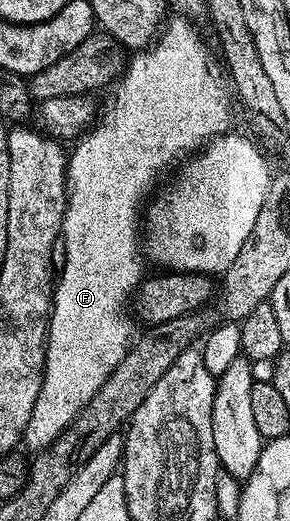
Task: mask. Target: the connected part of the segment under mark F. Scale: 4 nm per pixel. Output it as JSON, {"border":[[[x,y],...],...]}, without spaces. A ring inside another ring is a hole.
{"border":[[[171,19],[166,21],[154,43],[136,51],[132,55],[135,57],[126,61],[119,79],[113,85],[115,93],[107,109],[104,112],[102,109],[90,131],[69,152],[65,181],[67,208],[63,211],[61,233],[63,269],[60,272],[58,269],[53,284],[41,390],[37,394],[37,402],[33,402],[33,414],[29,414],[22,438],[22,443],[28,444],[35,454],[48,448],[83,413],[85,406],[93,402],[101,386],[105,386],[107,379],[117,370],[117,366],[121,366],[133,347],[131,335],[135,328],[127,313],[127,299],[136,295],[145,279],[141,217],[159,175],[166,168],[173,167],[182,156],[190,157],[215,137],[228,135],[232,131],[233,84],[227,68],[218,55],[215,57],[211,53],[210,46],[203,41],[202,34],[195,29],[197,27],[191,20]]]}

